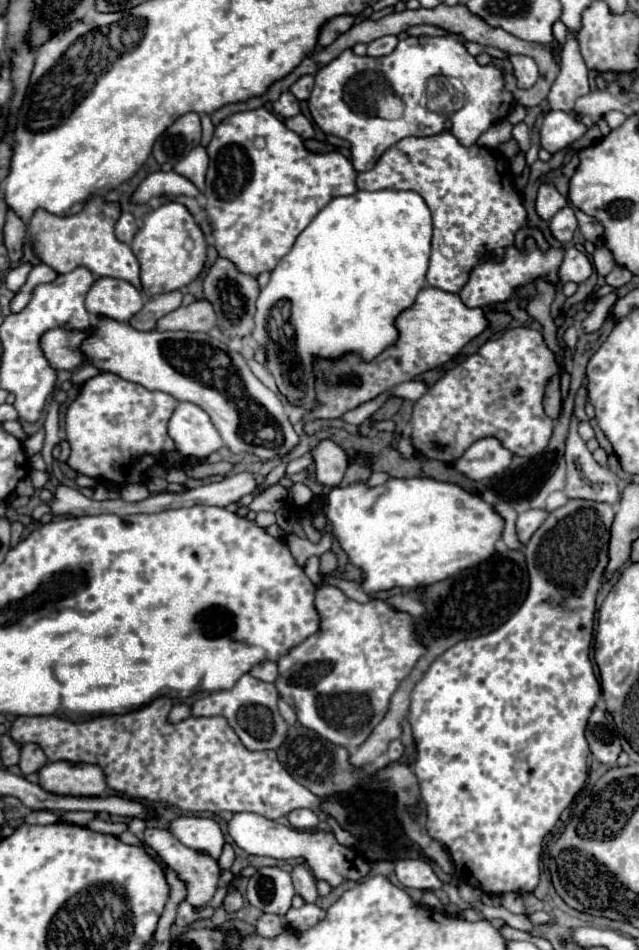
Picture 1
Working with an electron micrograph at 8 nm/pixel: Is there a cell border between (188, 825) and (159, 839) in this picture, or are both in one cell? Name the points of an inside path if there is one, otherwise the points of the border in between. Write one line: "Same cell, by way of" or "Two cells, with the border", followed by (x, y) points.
Two cells, with the border (167, 828), (177, 840), (180, 840), (180, 843), (193, 850), (204, 851), (204, 853), (212, 856), (217, 861)

